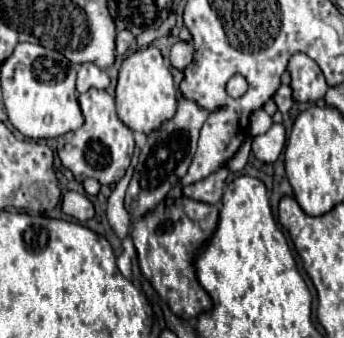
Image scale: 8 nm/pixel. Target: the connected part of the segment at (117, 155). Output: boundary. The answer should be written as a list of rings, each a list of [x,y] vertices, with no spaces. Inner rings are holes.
[[[90,89],[80,95],[78,99],[82,115],[84,115],[84,125],[76,131],[60,135],[56,153],[66,169],[70,169],[76,177],[78,183],[82,183],[88,177],[94,177],[102,185],[114,185],[118,183],[128,165],[130,157],[134,153],[134,135],[132,131],[116,117],[114,109],[114,97],[108,95],[106,91],[100,89]]]

